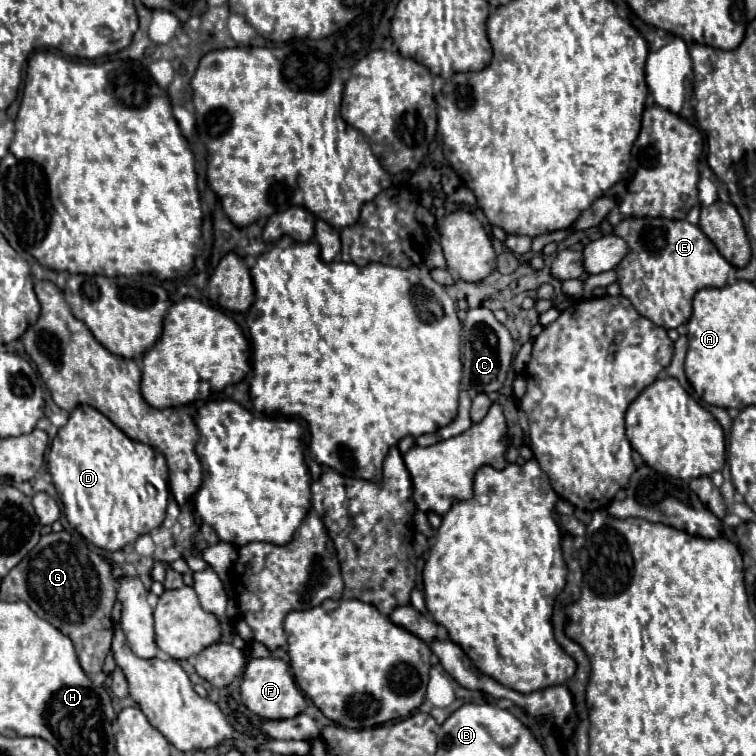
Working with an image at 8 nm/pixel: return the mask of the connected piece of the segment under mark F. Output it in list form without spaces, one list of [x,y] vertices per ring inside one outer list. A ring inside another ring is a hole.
[[[252,658],[244,670],[244,682],[240,686],[240,702],[248,712],[266,720],[286,720],[306,710],[306,696],[298,690],[290,676],[290,666],[280,658]]]

